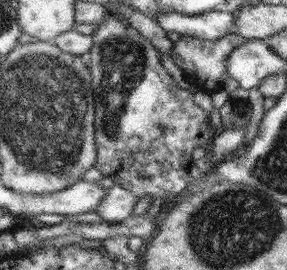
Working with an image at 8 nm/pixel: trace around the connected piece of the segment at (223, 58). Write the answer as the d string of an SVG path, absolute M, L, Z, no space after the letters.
M234 33L218 40L200 40L200 38L182 35L177 41L172 42L170 57L181 70L185 80L191 84L192 90L216 92L221 89L222 83L228 78L226 71L228 53L242 42L244 39L240 39Z

